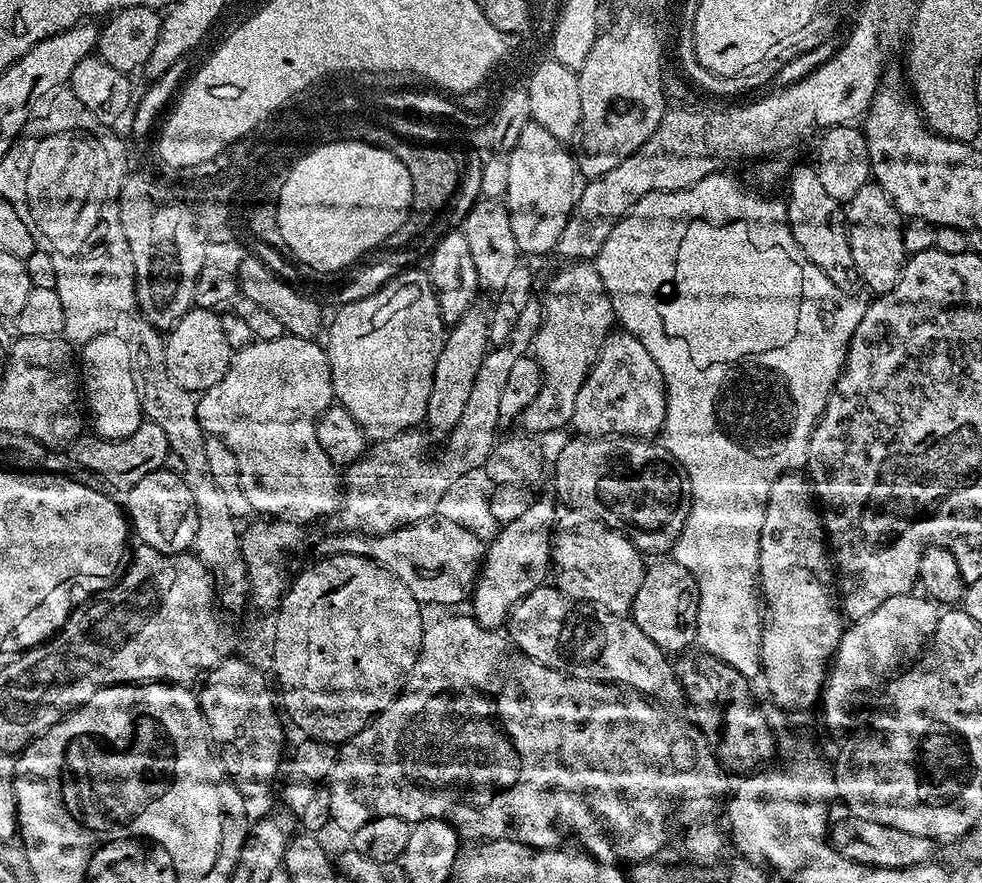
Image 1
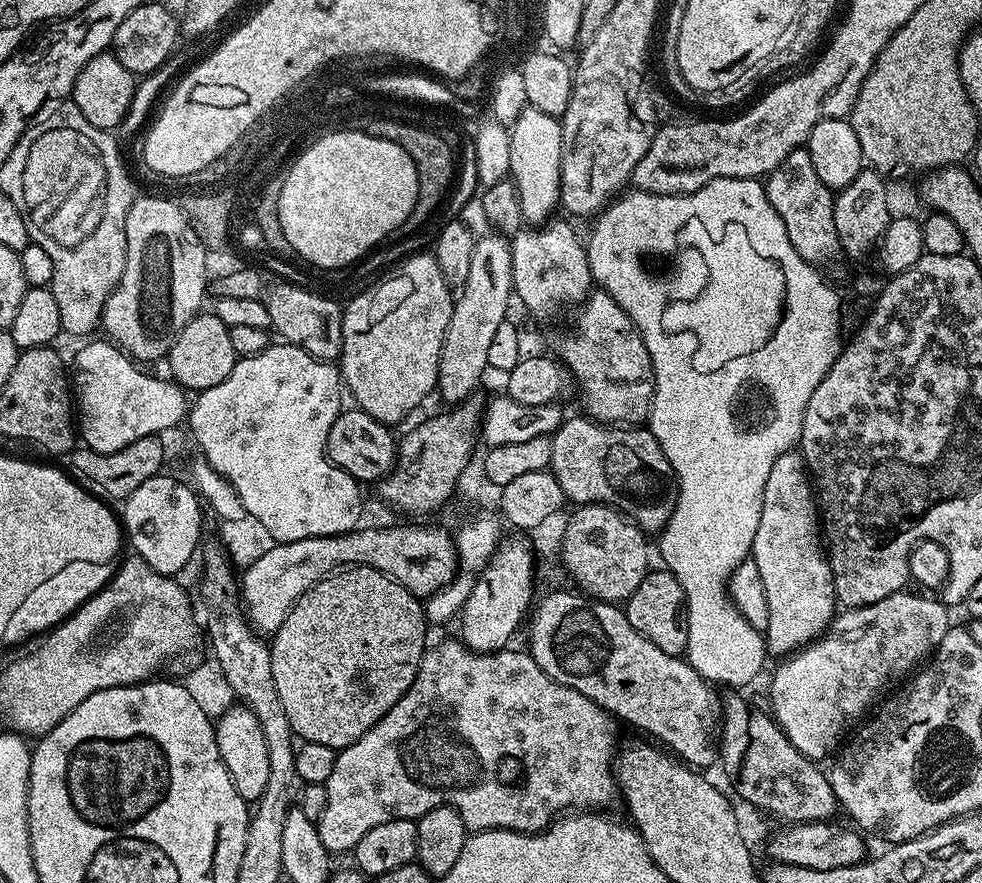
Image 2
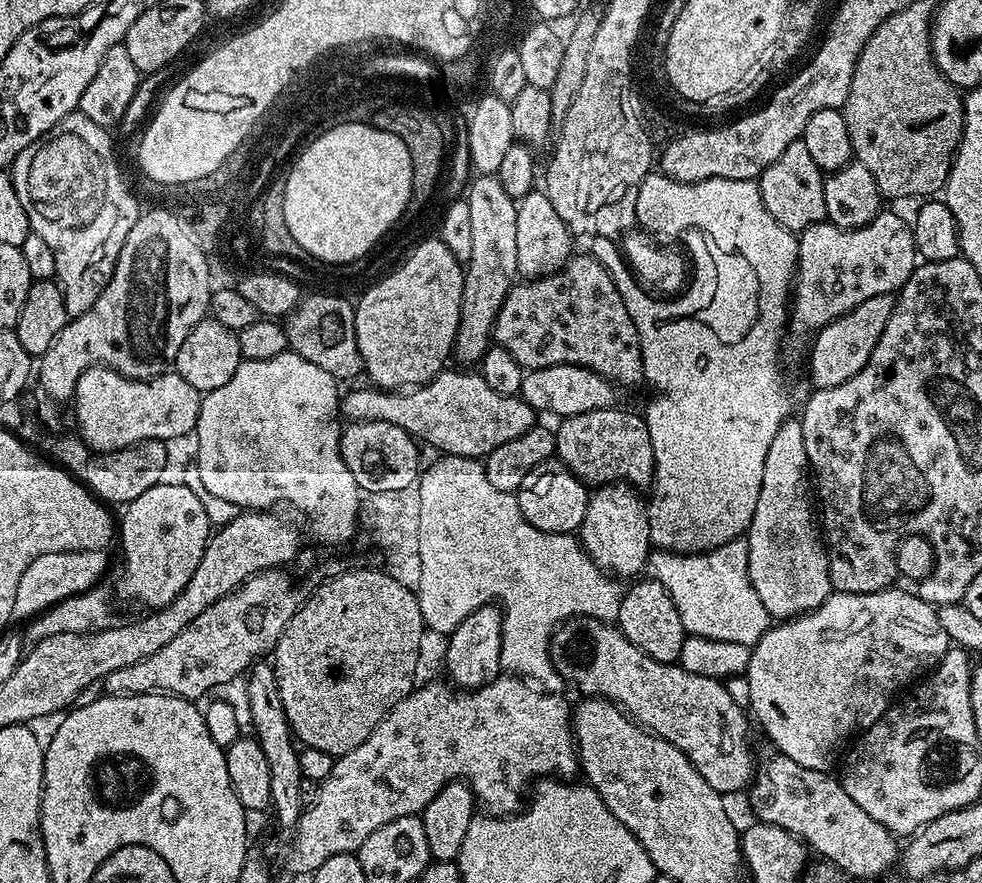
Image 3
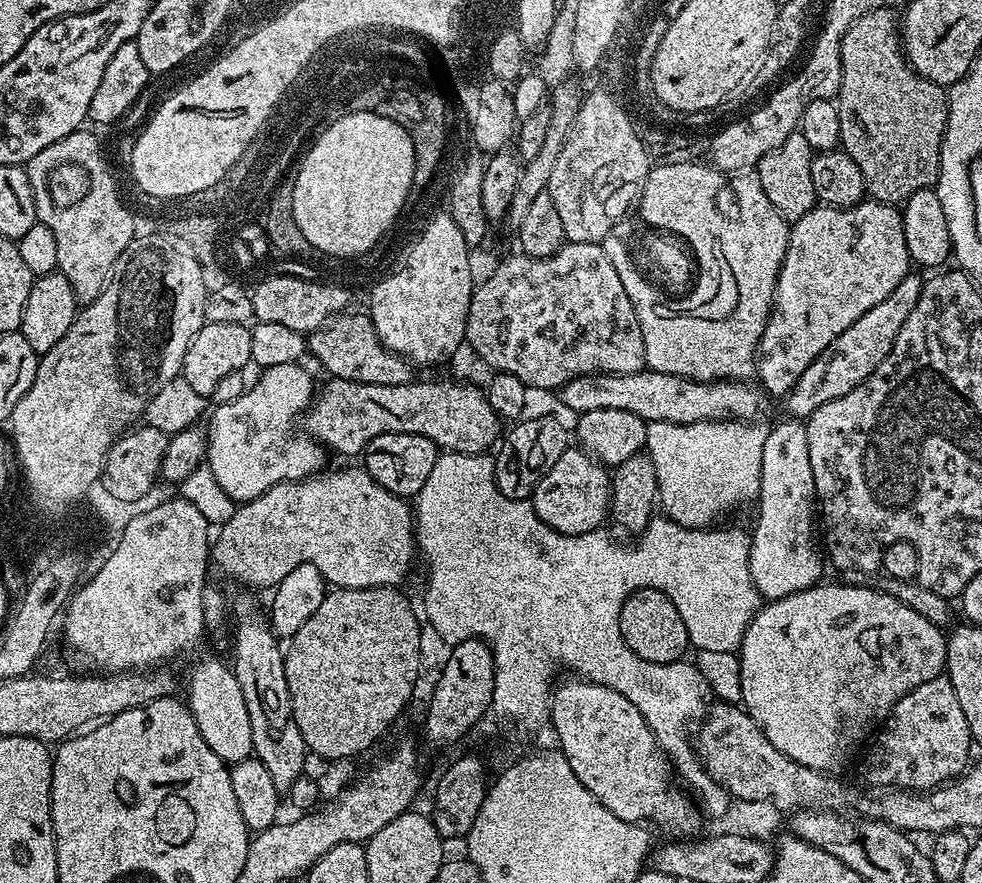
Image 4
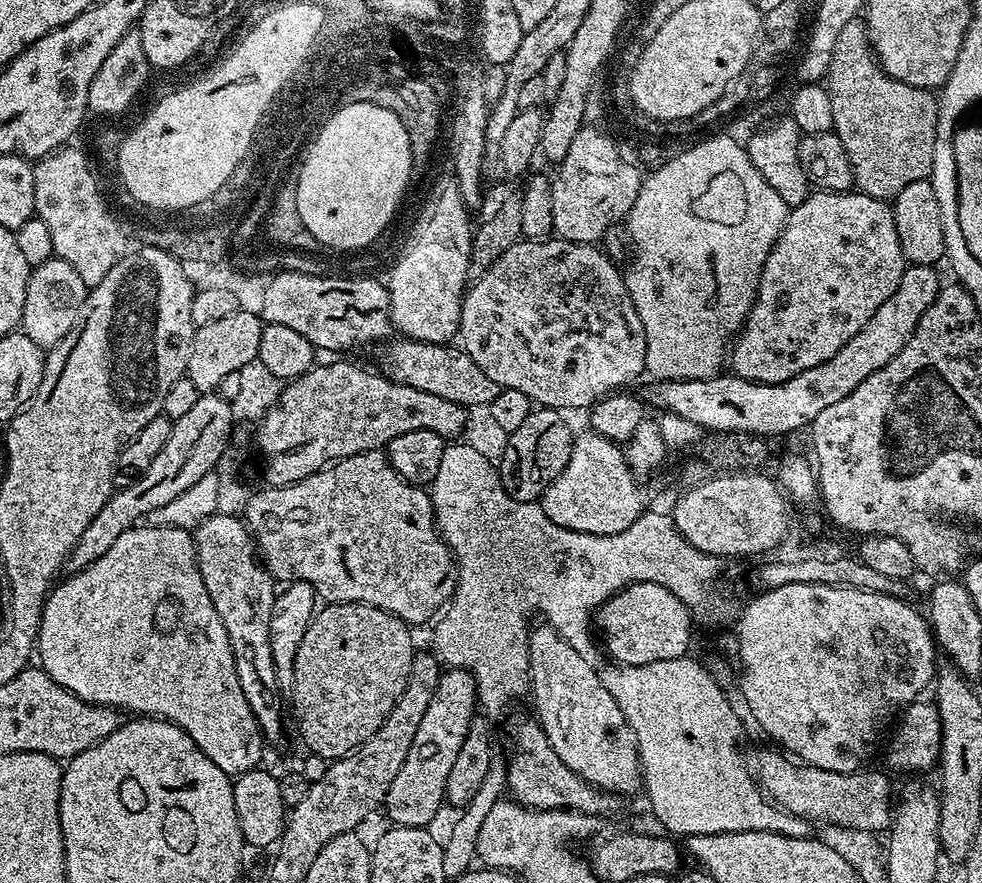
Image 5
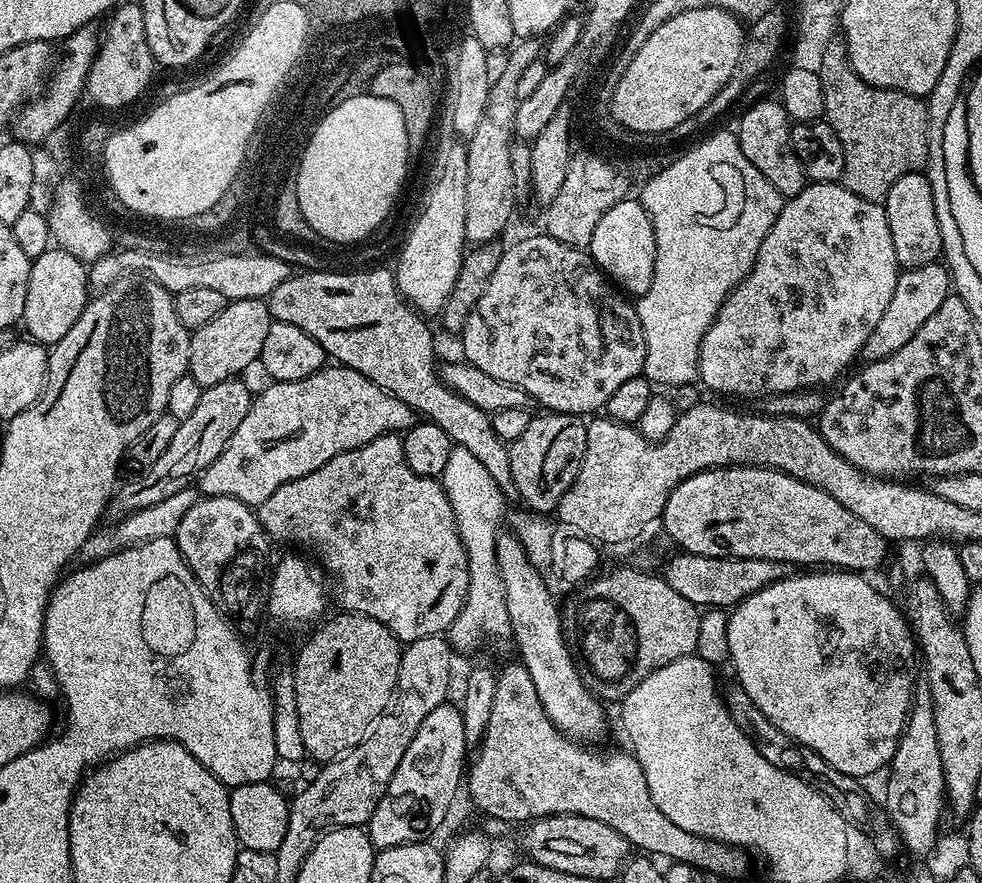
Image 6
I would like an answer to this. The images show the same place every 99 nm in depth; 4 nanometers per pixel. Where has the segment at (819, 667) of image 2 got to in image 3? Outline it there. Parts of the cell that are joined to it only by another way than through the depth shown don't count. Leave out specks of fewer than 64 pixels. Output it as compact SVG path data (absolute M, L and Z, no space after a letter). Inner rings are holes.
M899 586L870 594L833 591L814 611L773 623L750 648L752 657L746 679L751 715L754 720L756 715L779 755L794 758L798 766L819 772L831 769L831 764L837 763L836 751L853 739L857 729L874 726L874 722L882 718L893 699L892 692L907 689L921 674L931 672L949 647L950 641L946 630L942 630L942 622L938 622L936 608L915 591L903 592Z

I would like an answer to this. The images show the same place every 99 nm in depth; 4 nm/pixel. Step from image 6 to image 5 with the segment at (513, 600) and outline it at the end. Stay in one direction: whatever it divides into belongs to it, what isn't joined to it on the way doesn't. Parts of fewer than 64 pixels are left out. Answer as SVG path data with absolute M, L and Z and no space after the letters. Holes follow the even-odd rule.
M547 622L533 627L528 633L528 661L532 667L530 673L530 696L536 699L535 719L539 720L554 754L562 758L578 778L587 784L609 794L627 798L631 792L640 792L642 773L640 771L640 755L634 738L634 730L630 730L630 722L626 722L626 714L614 702L614 694L602 686L602 678L594 667L593 661L582 658L566 638L562 638Z

